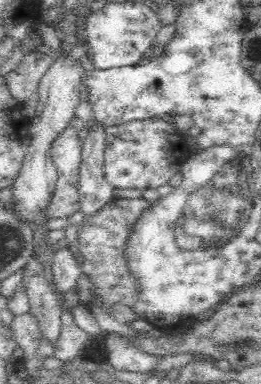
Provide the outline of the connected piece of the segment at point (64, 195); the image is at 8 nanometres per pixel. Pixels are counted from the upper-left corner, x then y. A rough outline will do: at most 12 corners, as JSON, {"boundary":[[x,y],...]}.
{"boundary":[[76,116],[51,144],[59,176],[49,218],[80,210],[84,122]]}

